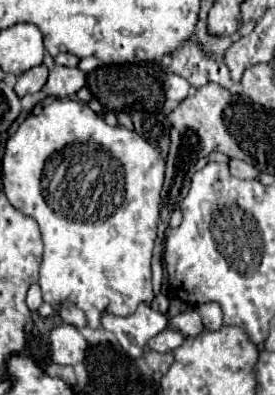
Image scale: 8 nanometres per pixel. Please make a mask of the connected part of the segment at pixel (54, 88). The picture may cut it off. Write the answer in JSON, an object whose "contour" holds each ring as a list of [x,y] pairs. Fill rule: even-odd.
{"contour":[[[57,65],[51,73],[49,79],[43,87],[43,93],[49,97],[73,97],[81,87],[85,85],[85,73],[77,67],[65,67],[65,65]]]}

